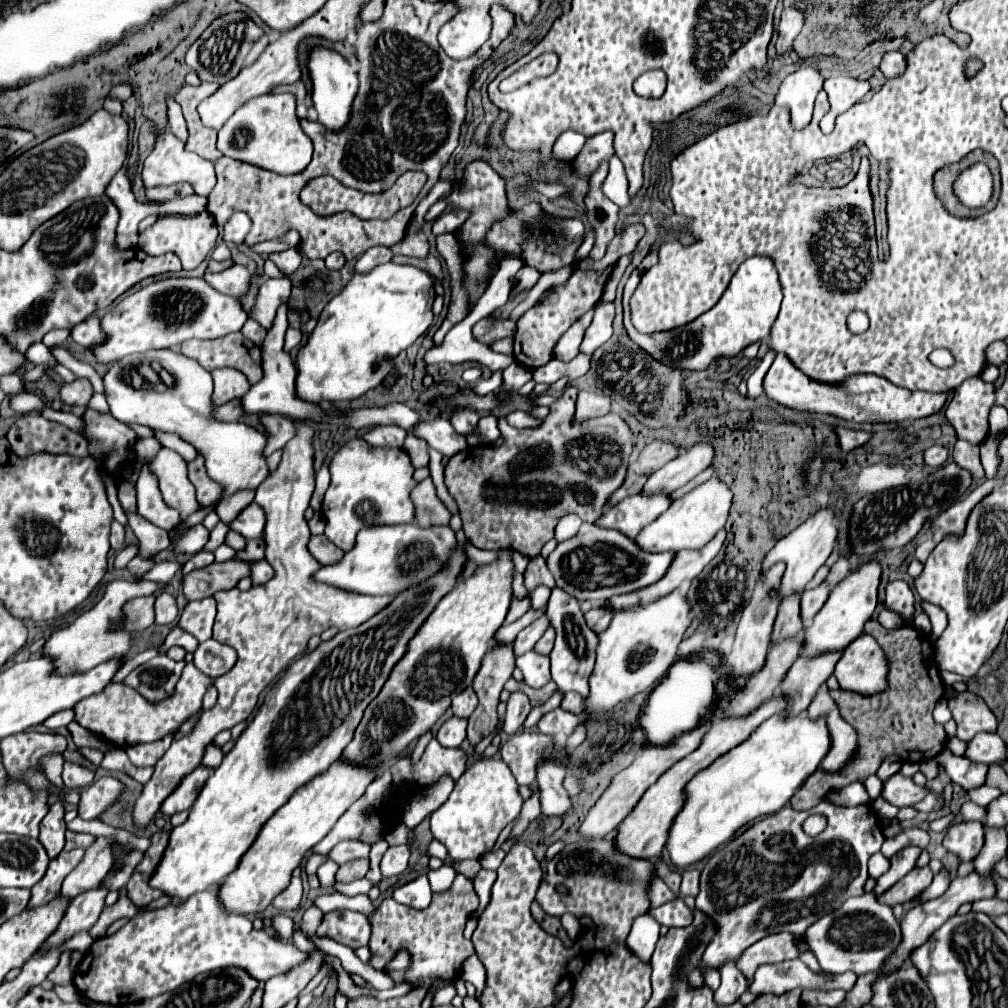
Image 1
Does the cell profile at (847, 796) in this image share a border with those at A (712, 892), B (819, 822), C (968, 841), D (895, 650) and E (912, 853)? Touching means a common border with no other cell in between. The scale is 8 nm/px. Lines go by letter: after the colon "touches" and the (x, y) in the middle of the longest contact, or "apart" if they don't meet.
A: touches (846, 806)
B: apart
C: apart
D: touches (841, 787)
E: apart

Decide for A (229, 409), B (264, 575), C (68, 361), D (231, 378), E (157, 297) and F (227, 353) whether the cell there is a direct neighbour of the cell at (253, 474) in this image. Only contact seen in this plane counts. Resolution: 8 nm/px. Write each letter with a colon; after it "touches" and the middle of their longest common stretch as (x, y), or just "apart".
A: touches (221, 421)
B: apart
C: touches (103, 385)
D: touches (212, 391)
E: touches (134, 354)
F: touches (195, 360)

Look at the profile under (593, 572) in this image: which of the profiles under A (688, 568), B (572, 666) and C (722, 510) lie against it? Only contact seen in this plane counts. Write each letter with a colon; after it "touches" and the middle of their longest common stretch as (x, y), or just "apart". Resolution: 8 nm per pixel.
A: touches (643, 587)
B: touches (568, 593)
C: touches (652, 551)

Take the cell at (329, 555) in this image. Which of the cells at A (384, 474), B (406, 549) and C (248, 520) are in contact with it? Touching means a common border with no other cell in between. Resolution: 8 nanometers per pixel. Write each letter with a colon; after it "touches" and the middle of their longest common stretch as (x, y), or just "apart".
A: touches (333, 543)
B: touches (336, 562)
C: apart

